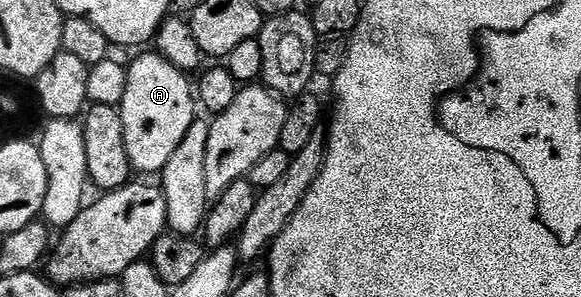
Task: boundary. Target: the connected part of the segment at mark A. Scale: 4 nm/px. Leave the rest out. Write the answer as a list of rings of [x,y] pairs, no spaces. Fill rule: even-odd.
[[[158,52],[143,53],[127,67],[125,99],[118,106],[125,123],[125,147],[129,147],[131,168],[136,174],[162,174],[173,151],[185,139],[185,131],[197,120],[197,97],[186,72],[169,63]]]

